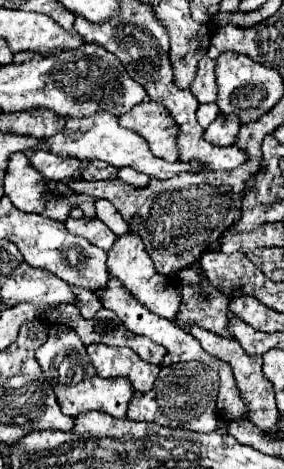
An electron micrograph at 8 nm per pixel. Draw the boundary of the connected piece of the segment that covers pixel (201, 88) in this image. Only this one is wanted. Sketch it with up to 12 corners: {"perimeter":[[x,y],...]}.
{"perimeter":[[204,56],[190,92],[200,104],[216,101],[216,62]]}

